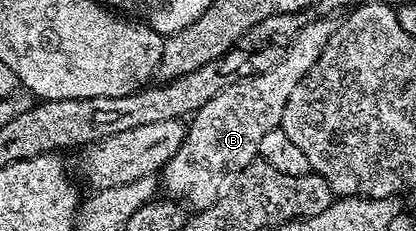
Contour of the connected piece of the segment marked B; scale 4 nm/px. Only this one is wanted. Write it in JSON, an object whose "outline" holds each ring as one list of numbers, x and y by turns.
{"outline":[[319,16,308,26,299,27,290,39,285,57,273,68,269,68,269,72,261,72,252,78,237,80,237,84,229,84,229,88,217,92,217,96,213,96,213,100,209,100,209,104,205,104,195,113,187,126,187,138,161,171,161,186,162,189,164,186,171,193,168,195,182,196,188,207,195,206,191,208,200,211,209,208,218,198,223,197,224,194,230,194,232,190,236,189,239,173,250,162,259,158,261,139,268,132,280,129,282,112,285,111,285,104,288,103,293,88,301,84,302,77,313,68,313,64,317,63,322,50,334,36,337,26,335,22,331,23,331,21,330,17]]}

